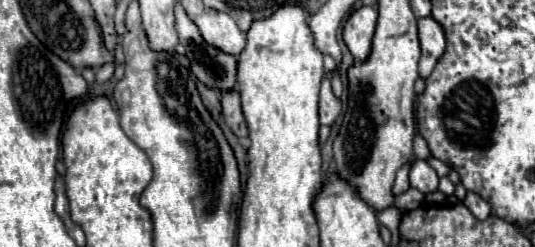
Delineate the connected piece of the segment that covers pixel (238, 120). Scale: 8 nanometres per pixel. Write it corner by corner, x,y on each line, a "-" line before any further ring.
226,92
222,96
222,114
224,114
226,124
230,126
230,130
238,138
248,136
248,128
246,128
246,120
244,120
244,114
242,114
240,94
238,92

